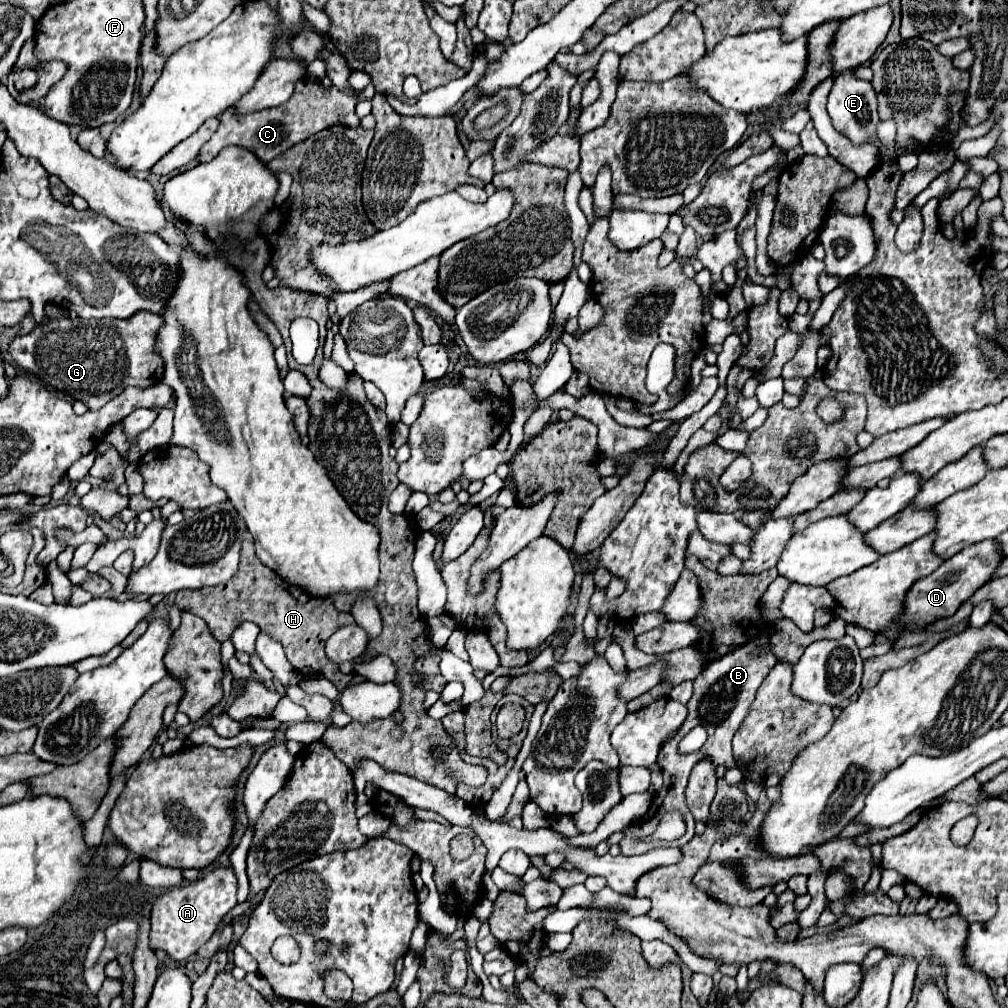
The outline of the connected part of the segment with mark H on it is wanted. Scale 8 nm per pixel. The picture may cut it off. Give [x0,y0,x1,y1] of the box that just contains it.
[176,532,354,690]

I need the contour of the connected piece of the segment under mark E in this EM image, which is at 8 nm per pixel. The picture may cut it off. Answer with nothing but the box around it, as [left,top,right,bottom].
[828,72,878,144]

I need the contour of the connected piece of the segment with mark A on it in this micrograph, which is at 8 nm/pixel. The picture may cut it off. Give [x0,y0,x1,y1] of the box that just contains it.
[152,866,238,962]

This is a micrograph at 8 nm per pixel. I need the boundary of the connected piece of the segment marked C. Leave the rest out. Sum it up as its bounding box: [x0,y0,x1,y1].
[196,78,374,164]

